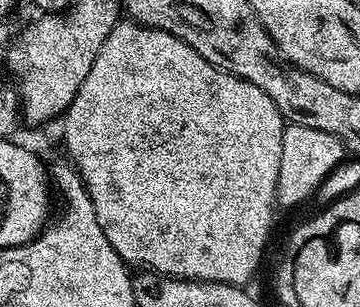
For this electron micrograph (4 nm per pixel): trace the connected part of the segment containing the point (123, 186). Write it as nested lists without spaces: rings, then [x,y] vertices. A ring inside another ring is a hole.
[[[122,19],[100,47],[86,83],[80,87],[80,91],[76,91],[76,99],[72,99],[62,119],[64,150],[71,157],[67,158],[82,176],[100,223],[100,231],[104,231],[108,243],[112,243],[123,261],[131,266],[138,265],[134,267],[145,267],[164,277],[179,277],[185,281],[219,281],[242,287],[247,284],[245,281],[253,279],[262,261],[266,240],[270,237],[270,224],[274,221],[284,128],[282,112],[276,103],[272,103],[272,99],[268,99],[268,95],[264,95],[264,91],[260,91],[260,87],[256,87],[256,83],[248,83],[223,69],[217,69],[208,63],[208,59],[204,59],[204,55],[168,31],[150,29],[133,19]]]

